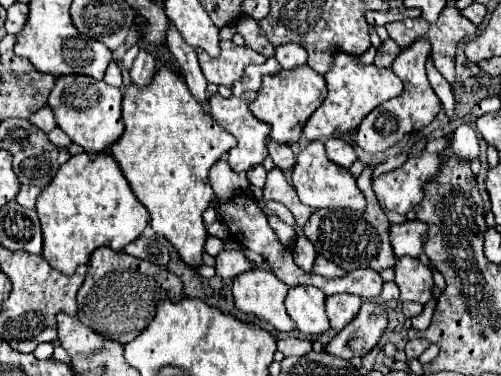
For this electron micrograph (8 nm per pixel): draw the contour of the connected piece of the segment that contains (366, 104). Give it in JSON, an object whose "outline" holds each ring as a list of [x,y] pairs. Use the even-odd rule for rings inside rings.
{"outline":[[[344,52],[336,54],[332,68],[324,74],[324,80],[328,86],[328,96],[324,98],[320,108],[308,118],[302,130],[308,140],[328,140],[336,132],[354,132],[380,102],[386,102],[388,98],[394,98],[402,92],[402,82],[390,68],[362,64],[358,58]]]}

